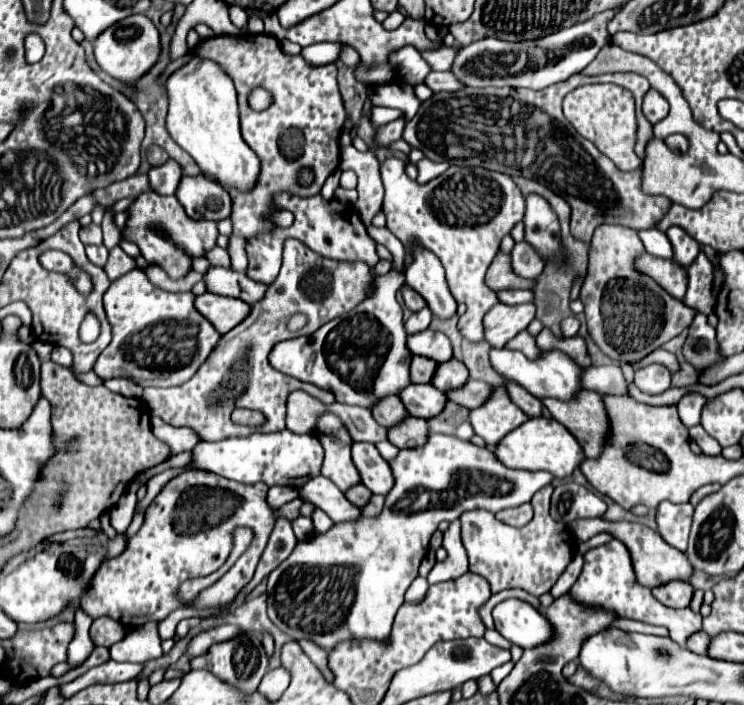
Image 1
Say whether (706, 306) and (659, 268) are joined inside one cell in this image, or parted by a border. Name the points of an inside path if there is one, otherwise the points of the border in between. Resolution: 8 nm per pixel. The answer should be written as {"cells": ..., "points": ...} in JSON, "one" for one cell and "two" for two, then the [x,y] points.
{"cells":"two","points":[[682,300],[682,298],[684,298],[685,296],[687,288],[686,269]]}

